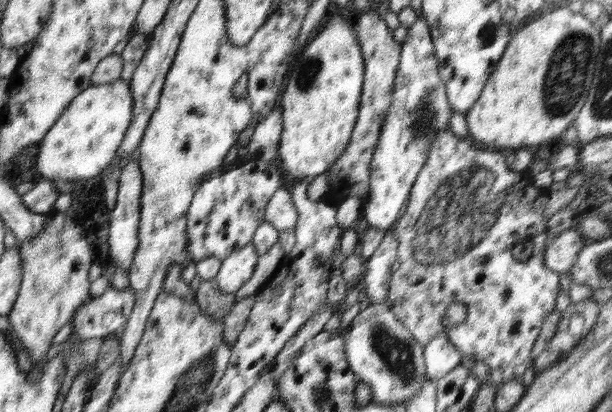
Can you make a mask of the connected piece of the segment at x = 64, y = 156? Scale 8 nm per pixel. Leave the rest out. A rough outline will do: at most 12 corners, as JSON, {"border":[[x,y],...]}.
{"border":[[131,81],[89,87],[39,143],[39,177],[111,165],[133,121]]}

